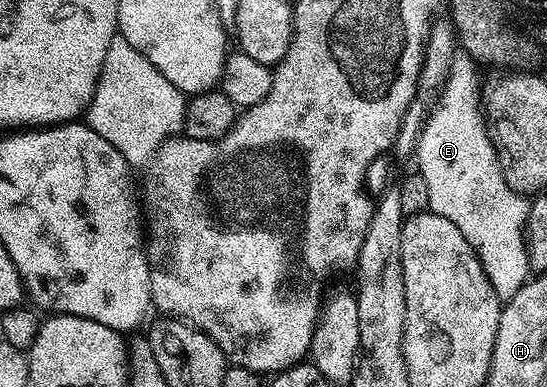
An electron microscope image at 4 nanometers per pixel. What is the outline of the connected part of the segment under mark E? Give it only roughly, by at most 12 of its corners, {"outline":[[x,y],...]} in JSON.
{"outline":[[454,55],[415,141],[428,211],[495,294],[531,276],[530,201],[503,178],[478,65]]}

